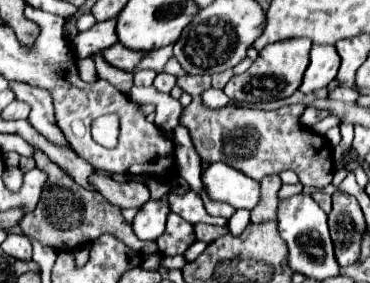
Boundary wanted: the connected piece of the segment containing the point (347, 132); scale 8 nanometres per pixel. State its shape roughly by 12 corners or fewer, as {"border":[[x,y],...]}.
{"border":[[342,123],[342,141],[332,151],[336,151],[334,163],[340,169],[340,157],[348,151],[352,137],[354,137],[354,125]]}

